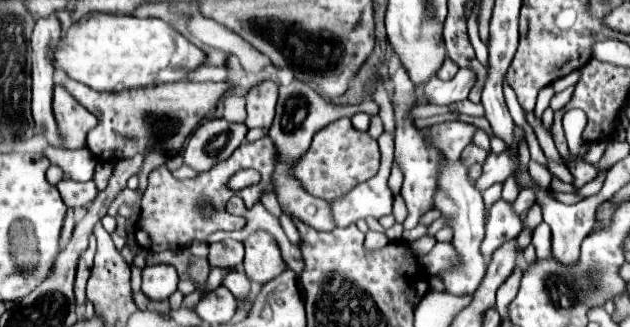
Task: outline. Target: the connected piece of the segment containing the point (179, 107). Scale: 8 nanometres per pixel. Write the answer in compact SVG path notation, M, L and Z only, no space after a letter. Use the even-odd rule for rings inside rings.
M65 78L65 88L75 96L75 100L97 116L99 124L87 135L87 147L99 162L119 162L133 158L135 154L147 156L149 152L159 152L167 158L177 156L191 132L201 124L201 120L213 112L233 84L229 82L173 82L153 88L137 88L121 94L95 92L85 84Z

